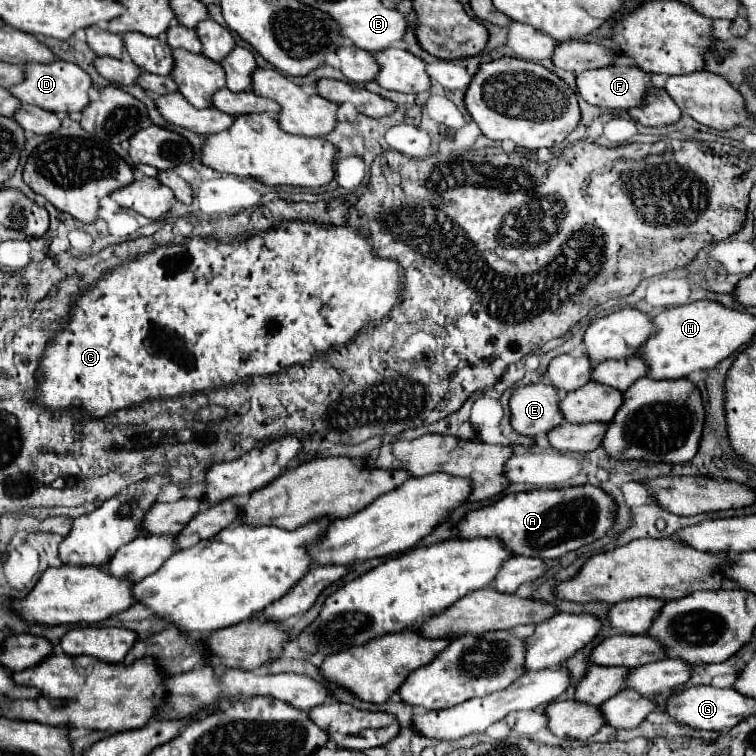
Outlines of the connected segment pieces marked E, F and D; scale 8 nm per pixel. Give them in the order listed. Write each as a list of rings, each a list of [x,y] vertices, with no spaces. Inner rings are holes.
[[[530,384],[530,386],[522,386],[516,388],[510,396],[510,424],[518,434],[524,436],[538,436],[538,434],[546,434],[552,428],[560,426],[562,414],[558,410],[558,396],[556,396],[556,388],[552,388],[550,384]]]
[[[634,64],[606,66],[606,68],[594,68],[594,70],[586,70],[586,72],[578,74],[576,86],[578,86],[578,92],[582,94],[582,98],[594,106],[604,106],[604,108],[612,108],[612,110],[630,110],[630,108],[642,104],[646,90],[654,88],[652,76],[654,74],[646,74],[644,70],[638,70],[638,66],[634,66]]]
[[[56,60],[52,64],[26,64],[24,72],[26,72],[26,80],[10,88],[10,92],[16,98],[20,98],[22,104],[34,104],[54,114],[82,112],[90,104],[88,90],[92,88],[92,78],[80,66]]]

